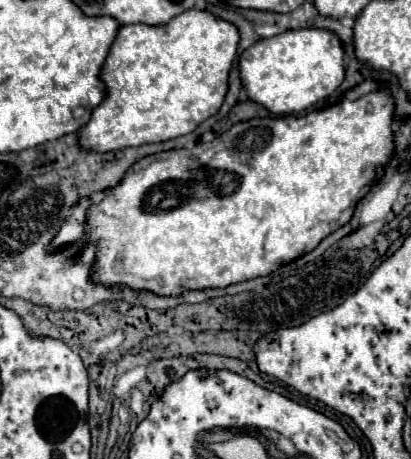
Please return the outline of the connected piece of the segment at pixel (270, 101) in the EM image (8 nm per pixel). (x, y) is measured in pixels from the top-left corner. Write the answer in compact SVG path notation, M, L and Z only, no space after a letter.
M304 28L288 30L252 44L238 62L248 100L272 114L294 114L328 98L344 80L344 50L334 32Z

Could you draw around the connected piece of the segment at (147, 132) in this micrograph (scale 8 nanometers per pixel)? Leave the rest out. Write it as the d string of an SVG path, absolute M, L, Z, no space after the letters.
M186 10L160 28L146 24L122 26L100 70L100 80L106 90L104 100L94 108L90 120L78 130L84 150L112 152L128 146L164 142L194 132L196 126L214 116L224 102L228 72L232 68L238 42L240 34L232 24L222 22L204 10Z

